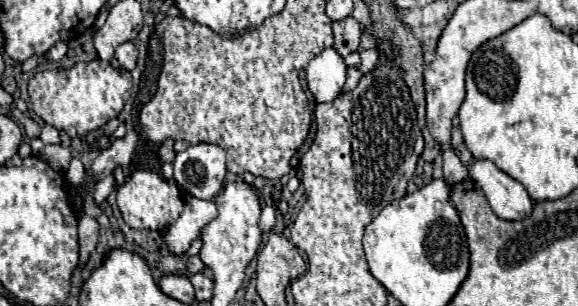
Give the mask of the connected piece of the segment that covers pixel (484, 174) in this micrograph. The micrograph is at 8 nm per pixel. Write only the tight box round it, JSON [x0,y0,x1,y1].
[468,159,532,221]

